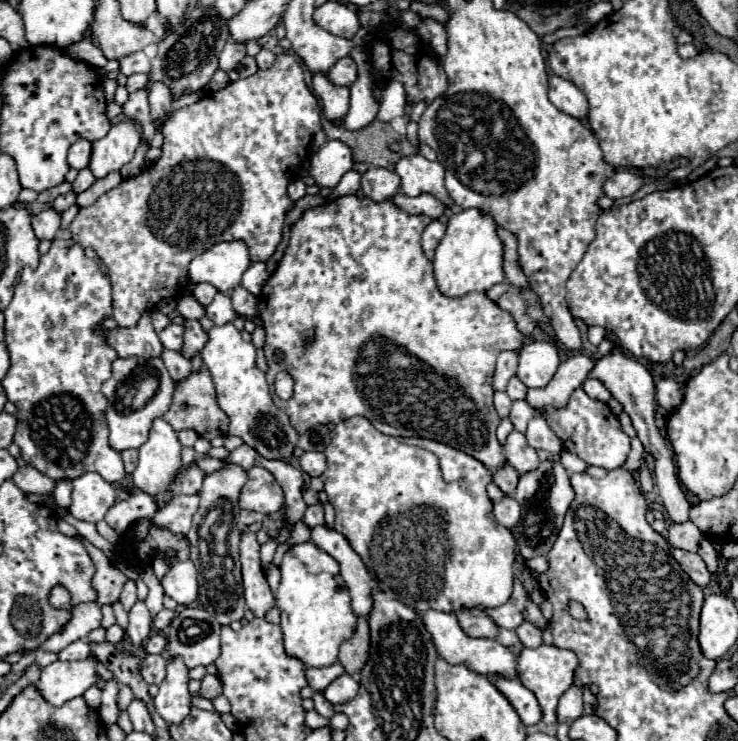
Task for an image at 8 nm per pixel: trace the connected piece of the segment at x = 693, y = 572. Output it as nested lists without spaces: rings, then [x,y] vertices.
[[[672,548],[672,556],[676,558],[676,562],[682,566],[682,570],[700,586],[700,588],[706,588],[712,580],[712,574],[708,572],[704,560],[698,556],[698,554],[692,554],[692,552],[684,552],[684,550],[678,550],[678,548]]]

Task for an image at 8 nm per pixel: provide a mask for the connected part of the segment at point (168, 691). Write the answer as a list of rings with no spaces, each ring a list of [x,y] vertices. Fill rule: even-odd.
[[[170,658],[168,676],[160,684],[160,692],[154,698],[156,712],[166,722],[182,722],[192,706],[192,696],[188,692],[188,670],[182,658]]]

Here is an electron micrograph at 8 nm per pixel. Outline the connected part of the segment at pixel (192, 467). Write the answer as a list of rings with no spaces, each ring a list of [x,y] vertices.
[[[188,464],[186,466],[186,472],[182,476],[182,484],[180,484],[182,494],[196,494],[196,492],[200,492],[202,480],[204,480],[202,470],[198,470],[196,464]]]

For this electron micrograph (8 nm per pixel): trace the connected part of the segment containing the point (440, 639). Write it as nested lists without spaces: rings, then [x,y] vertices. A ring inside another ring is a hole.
[[[428,610],[424,616],[424,626],[426,630],[432,634],[432,640],[434,640],[434,646],[438,650],[438,654],[442,658],[446,658],[450,664],[464,664],[468,670],[476,672],[476,674],[482,674],[482,676],[500,676],[500,678],[516,678],[516,656],[510,648],[502,646],[500,642],[496,640],[490,640],[490,638],[470,638],[462,632],[462,628],[458,626],[458,620],[456,620],[456,614],[452,612],[436,612],[436,610]]]

